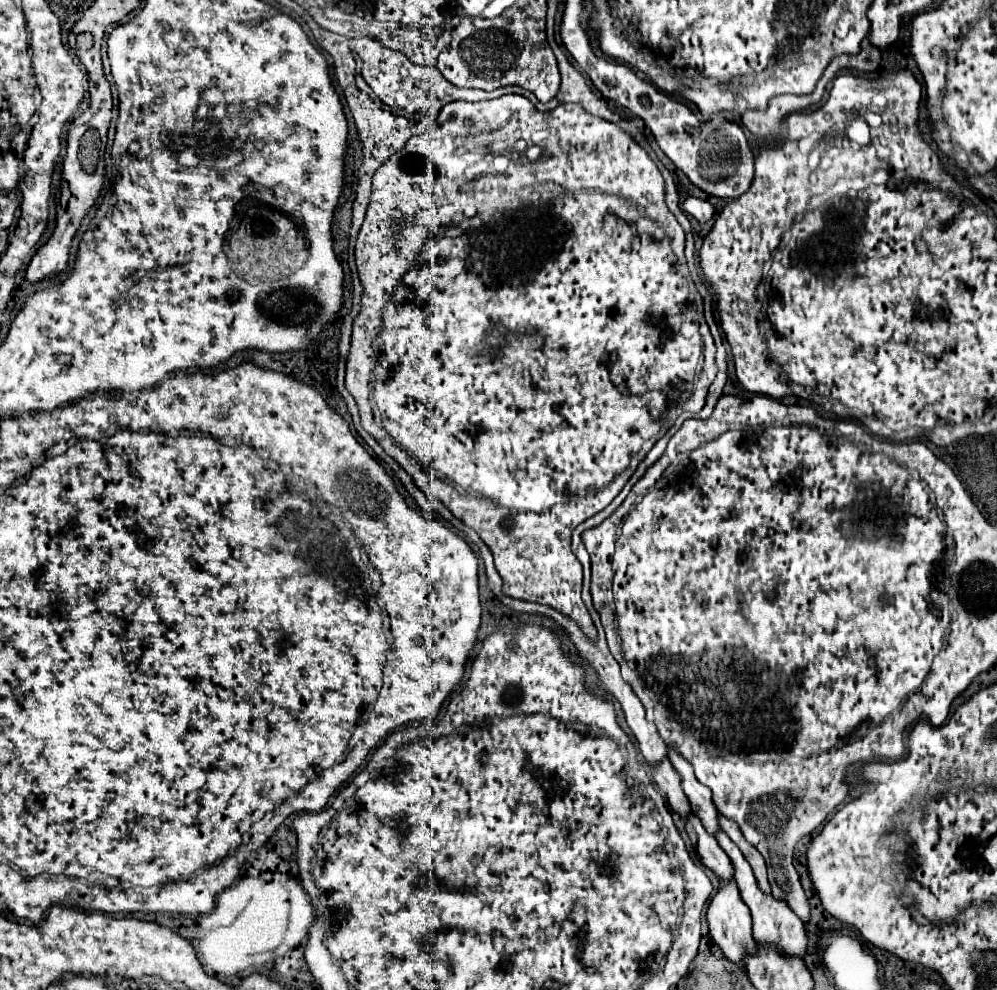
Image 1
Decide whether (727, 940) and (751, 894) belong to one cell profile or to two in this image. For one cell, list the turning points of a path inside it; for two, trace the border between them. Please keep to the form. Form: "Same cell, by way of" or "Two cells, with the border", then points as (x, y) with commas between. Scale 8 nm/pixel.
Two cells, with the border (734, 880), (739, 888), (743, 903), (747, 905), (750, 911), (752, 917), (752, 936), (758, 945)

